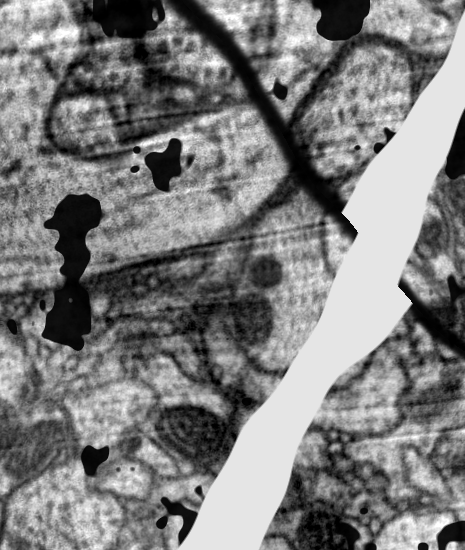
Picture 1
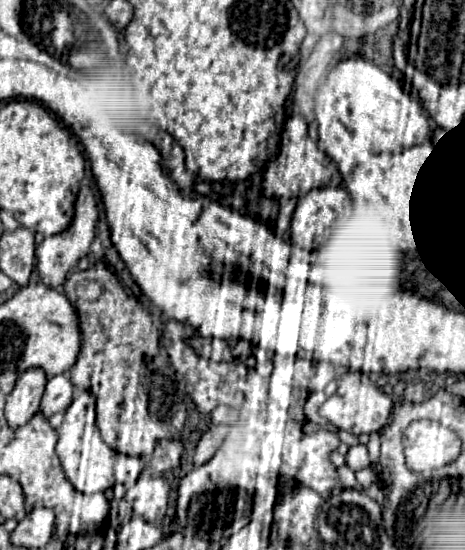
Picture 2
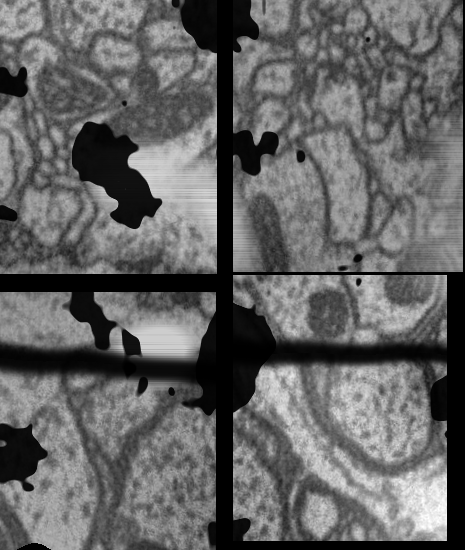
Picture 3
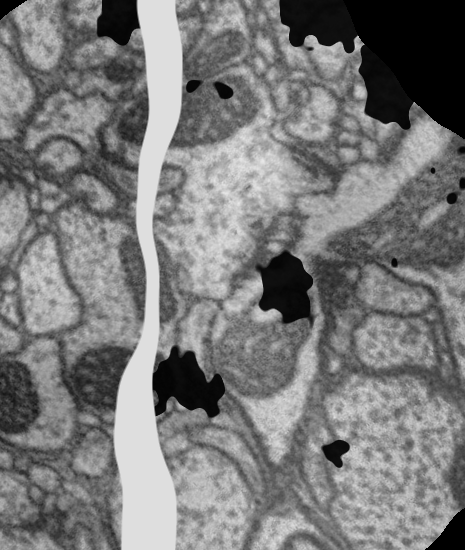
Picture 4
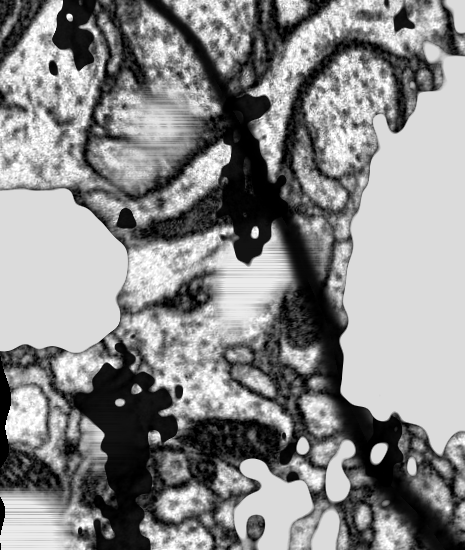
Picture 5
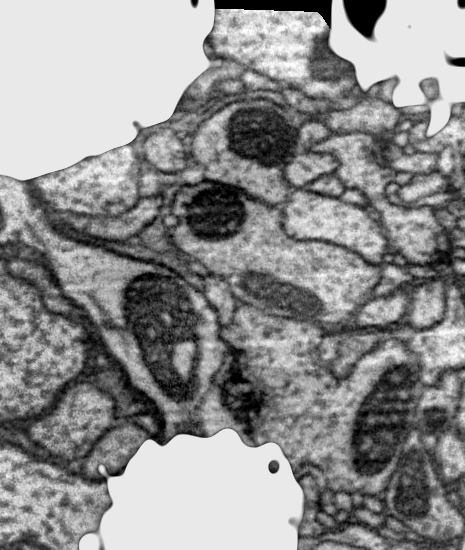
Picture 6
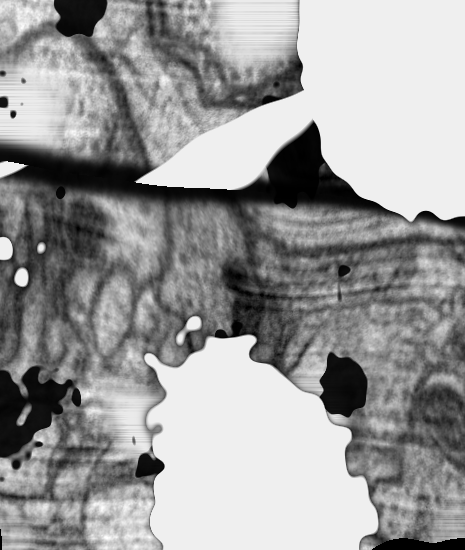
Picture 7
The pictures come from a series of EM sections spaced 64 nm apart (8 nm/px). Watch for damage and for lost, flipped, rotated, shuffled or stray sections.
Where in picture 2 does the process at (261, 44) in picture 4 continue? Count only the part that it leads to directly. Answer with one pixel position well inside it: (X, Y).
(356, 459)

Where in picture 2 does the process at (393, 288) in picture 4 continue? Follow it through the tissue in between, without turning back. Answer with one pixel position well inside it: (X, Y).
(322, 212)

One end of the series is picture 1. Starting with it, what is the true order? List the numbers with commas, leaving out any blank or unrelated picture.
1, 7, 2, 5, 3, 6, 4

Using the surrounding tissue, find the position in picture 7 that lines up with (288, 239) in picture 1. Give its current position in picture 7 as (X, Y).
(210, 234)

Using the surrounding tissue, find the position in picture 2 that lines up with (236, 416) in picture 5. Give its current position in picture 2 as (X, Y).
(230, 481)

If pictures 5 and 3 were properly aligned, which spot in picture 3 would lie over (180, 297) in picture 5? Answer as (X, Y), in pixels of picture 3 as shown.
(141, 266)

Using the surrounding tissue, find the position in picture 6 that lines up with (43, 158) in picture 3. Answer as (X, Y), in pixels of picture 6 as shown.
(349, 513)

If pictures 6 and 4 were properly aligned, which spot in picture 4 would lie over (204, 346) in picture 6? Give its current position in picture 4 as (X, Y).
(247, 298)

